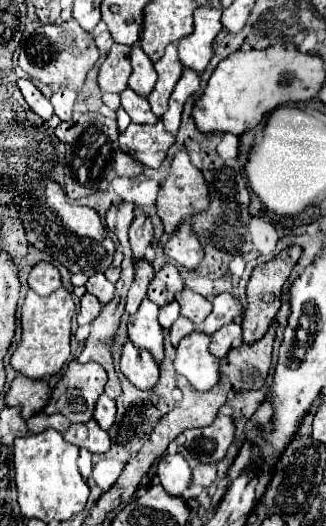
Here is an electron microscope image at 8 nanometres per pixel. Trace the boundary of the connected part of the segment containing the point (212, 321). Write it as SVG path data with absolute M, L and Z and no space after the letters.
M218 294L214 300L212 300L212 312L210 312L210 316L204 320L204 324L202 324L202 330L208 334L208 336L212 336L216 330L220 330L220 326L226 326L228 322L232 322L238 314L240 314L240 310L238 310L238 306L236 306L236 300L234 300L234 296L232 294Z

